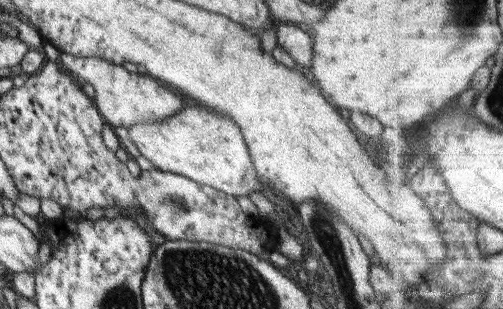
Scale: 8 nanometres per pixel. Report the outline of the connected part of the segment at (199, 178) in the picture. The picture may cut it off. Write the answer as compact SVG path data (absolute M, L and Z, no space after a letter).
M187 106L163 122L135 124L127 128L138 151L156 169L184 175L203 186L209 186L238 198L262 195L267 191L258 171L251 163L245 139L235 121L205 106Z

